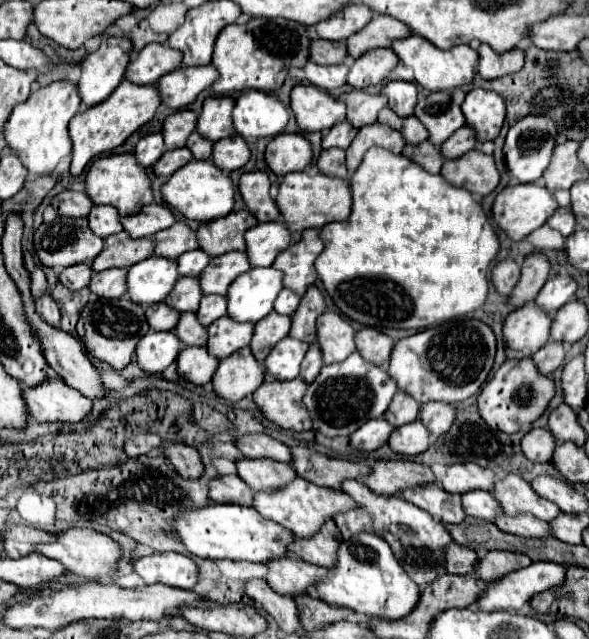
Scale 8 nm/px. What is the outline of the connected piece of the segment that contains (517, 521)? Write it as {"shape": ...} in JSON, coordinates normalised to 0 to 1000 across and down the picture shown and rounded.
{"shape":[[[847,806],[840,812],[840,822],[851,828],[851,831],[861,831],[861,834],[871,834],[871,837],[888,837],[888,840],[929,840],[932,831],[929,831],[929,818],[905,809],[905,806]]]}

